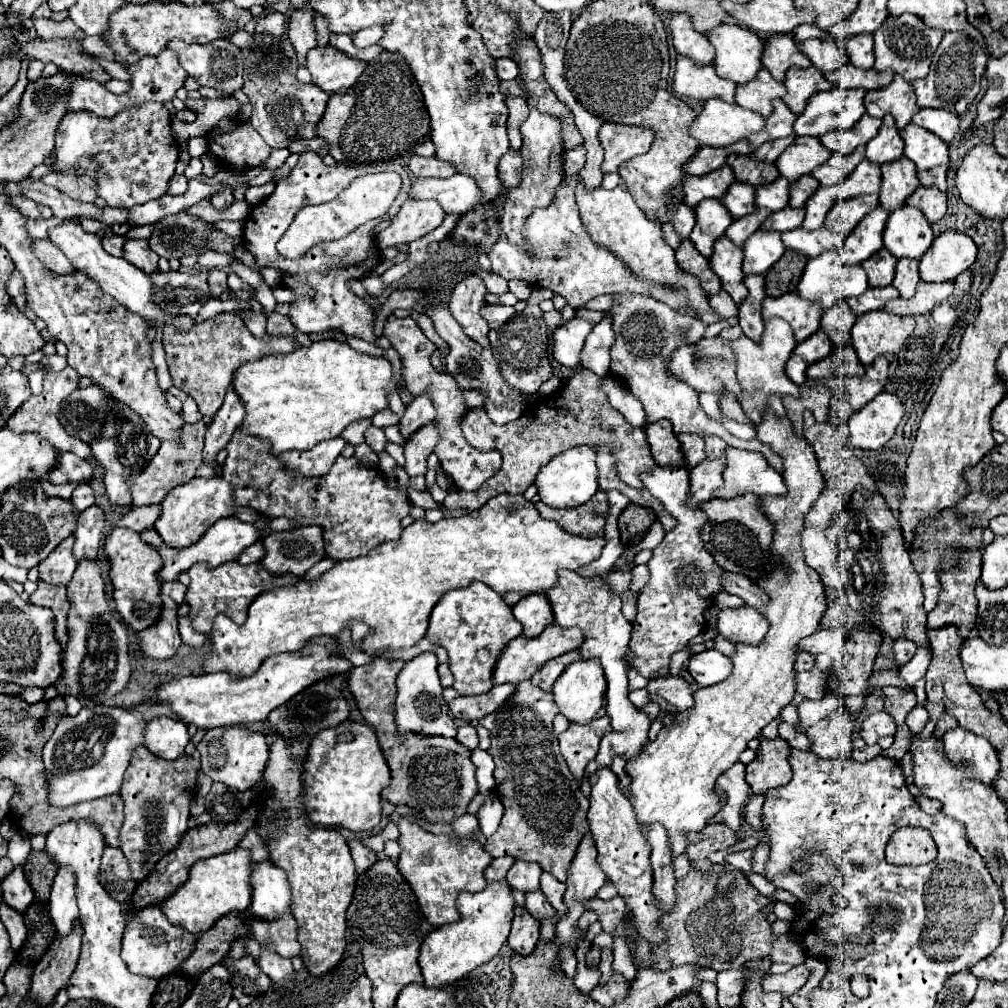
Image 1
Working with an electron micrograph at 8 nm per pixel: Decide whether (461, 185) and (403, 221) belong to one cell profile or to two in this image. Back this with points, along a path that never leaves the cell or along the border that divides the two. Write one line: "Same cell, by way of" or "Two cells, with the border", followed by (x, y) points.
Two cells, with the border (409, 197), (411, 199), (415, 198), (418, 200), (437, 200), (440, 203), (440, 206), (442, 206), (442, 208), (444, 209), (445, 213)

